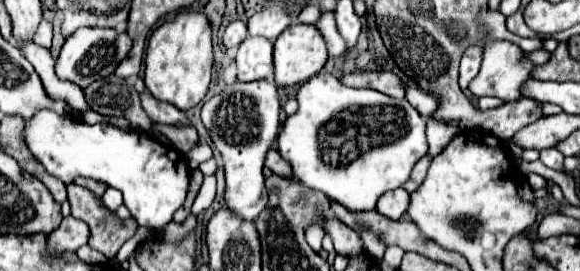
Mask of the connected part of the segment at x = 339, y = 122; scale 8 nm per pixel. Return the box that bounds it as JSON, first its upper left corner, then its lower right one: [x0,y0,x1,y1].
[277,73,427,211]

